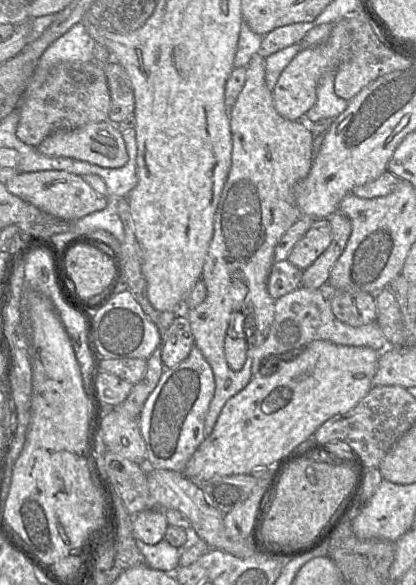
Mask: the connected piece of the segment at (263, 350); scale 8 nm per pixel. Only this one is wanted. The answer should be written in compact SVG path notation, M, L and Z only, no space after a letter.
M299 286L294 291L275 300L275 316L266 340L254 351L252 377L264 372L264 365L276 356L292 350L304 348L315 340L325 340L337 345L369 347L378 352L389 347L389 342L377 321L367 325L353 327L340 321L333 313L323 289L311 289Z

